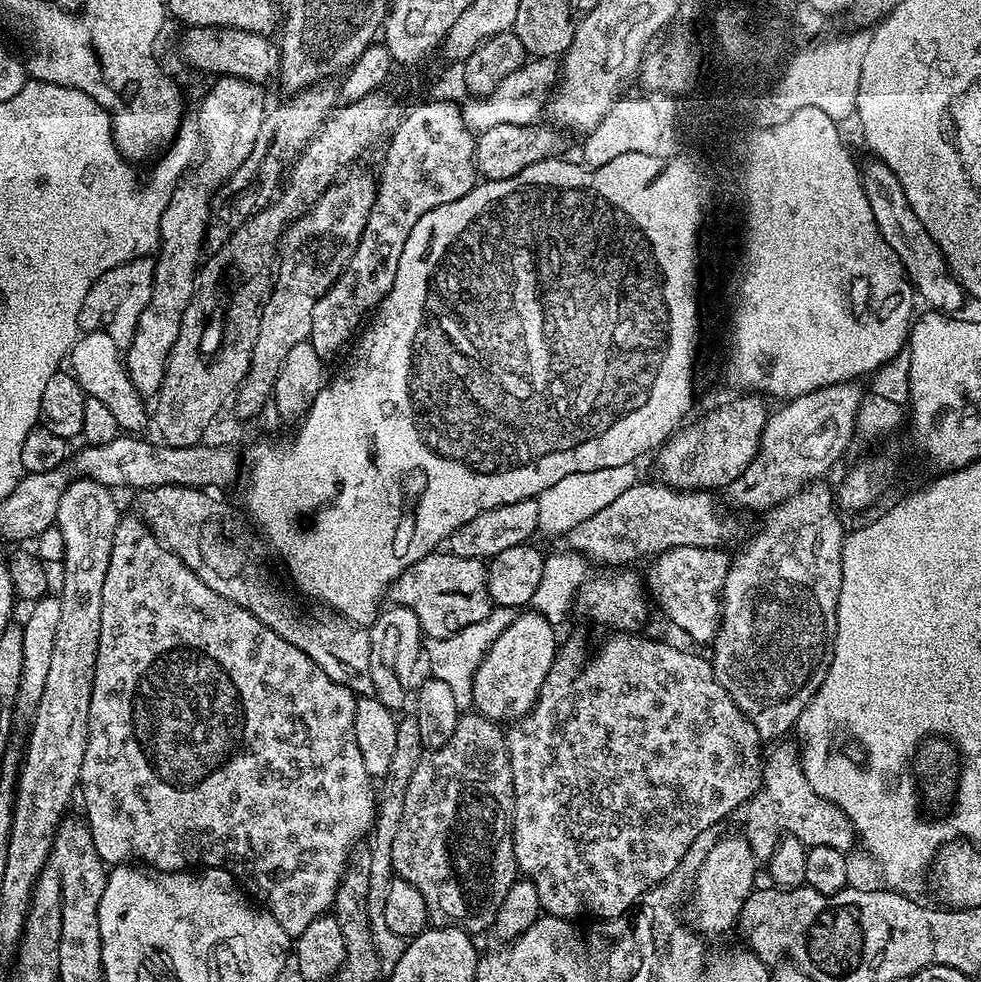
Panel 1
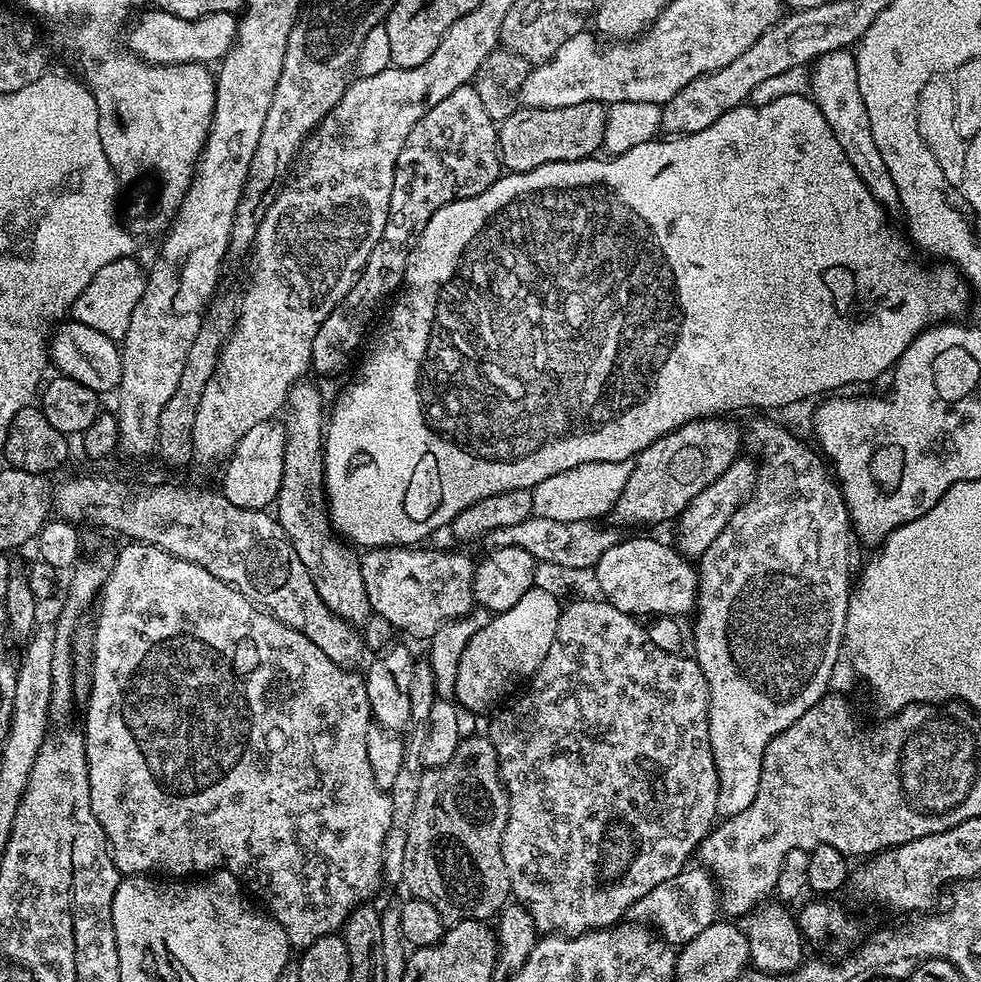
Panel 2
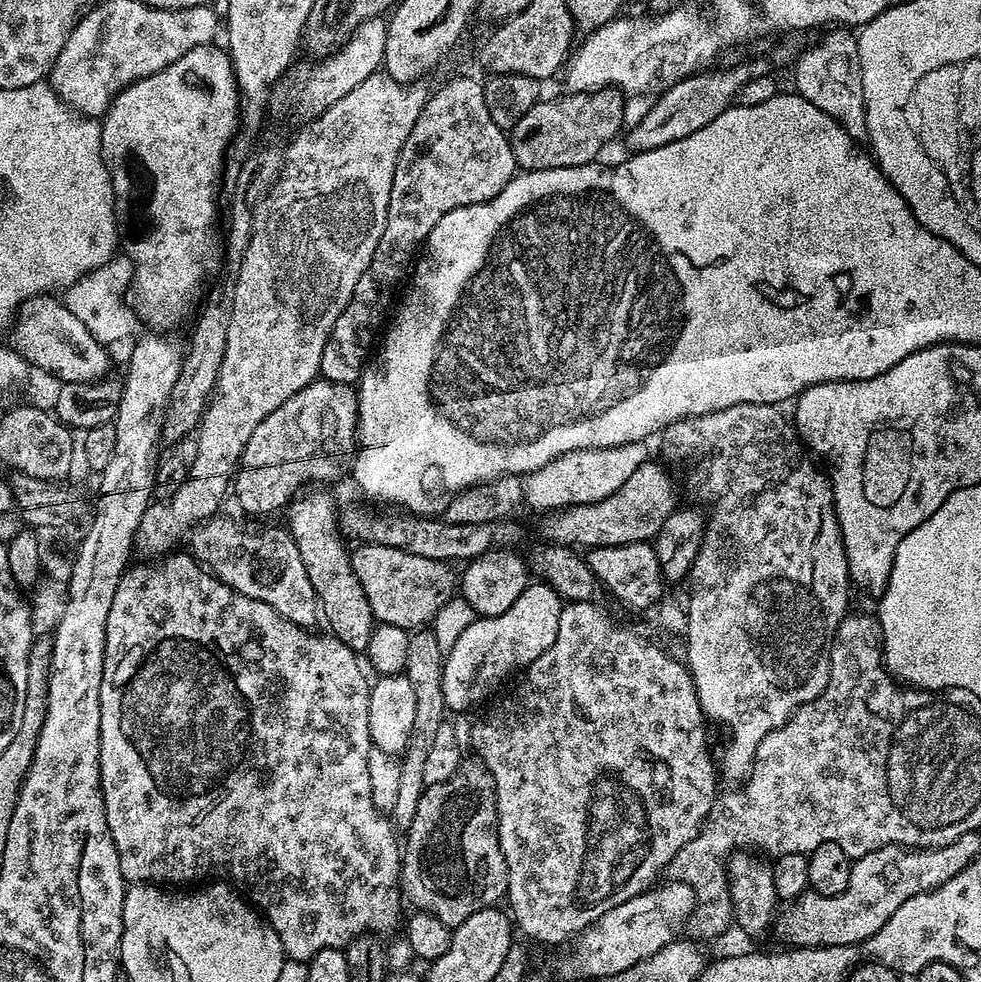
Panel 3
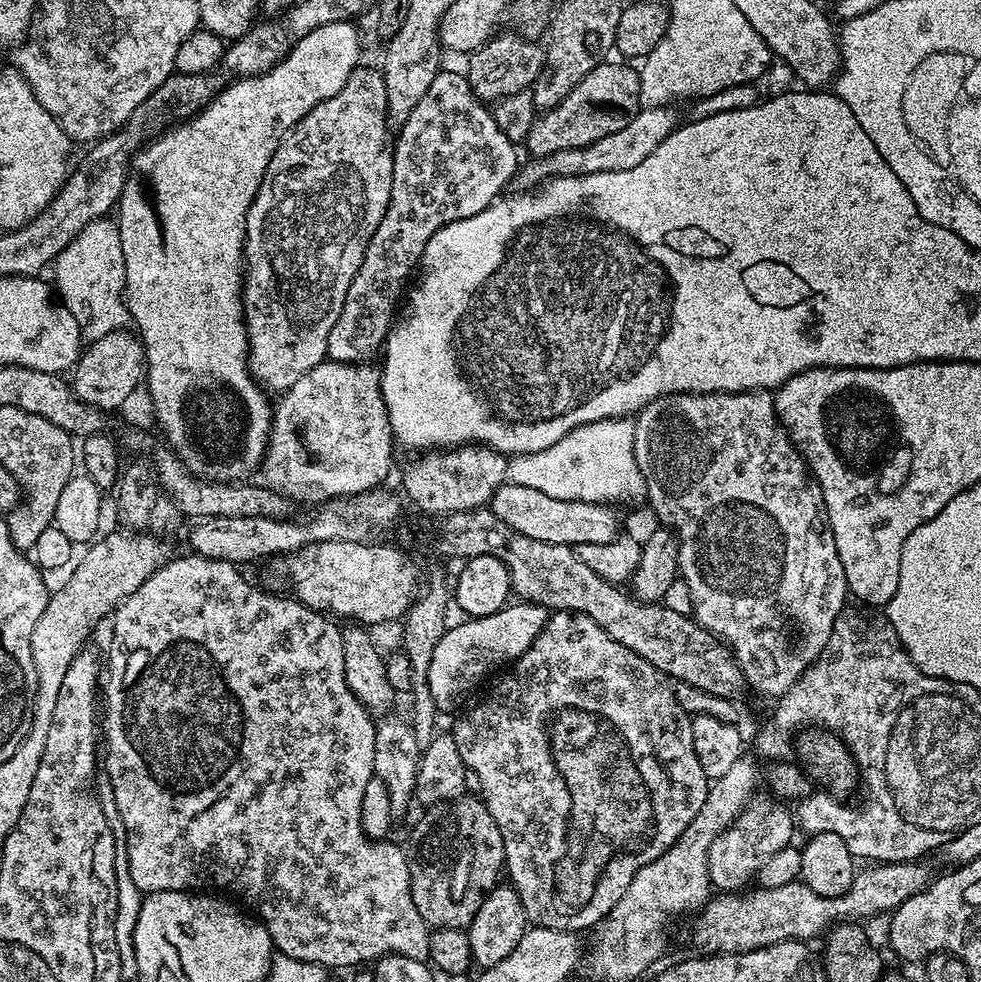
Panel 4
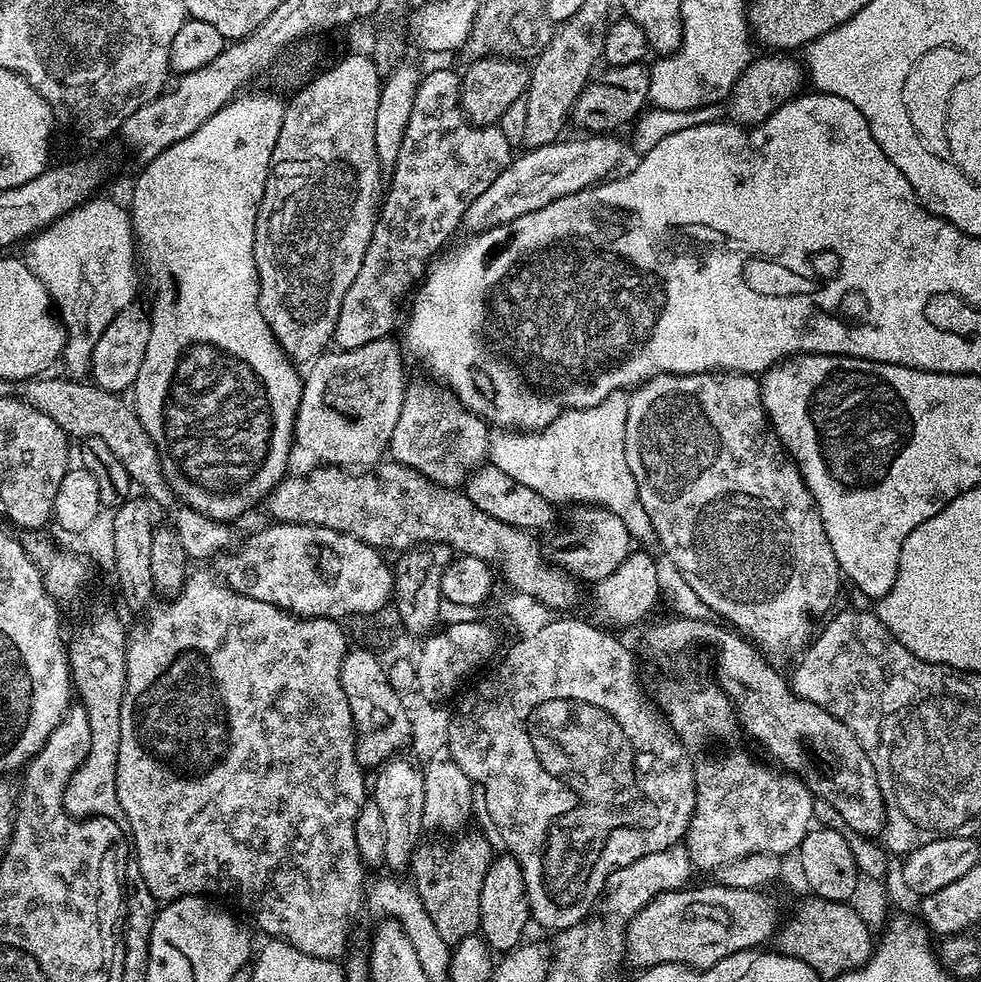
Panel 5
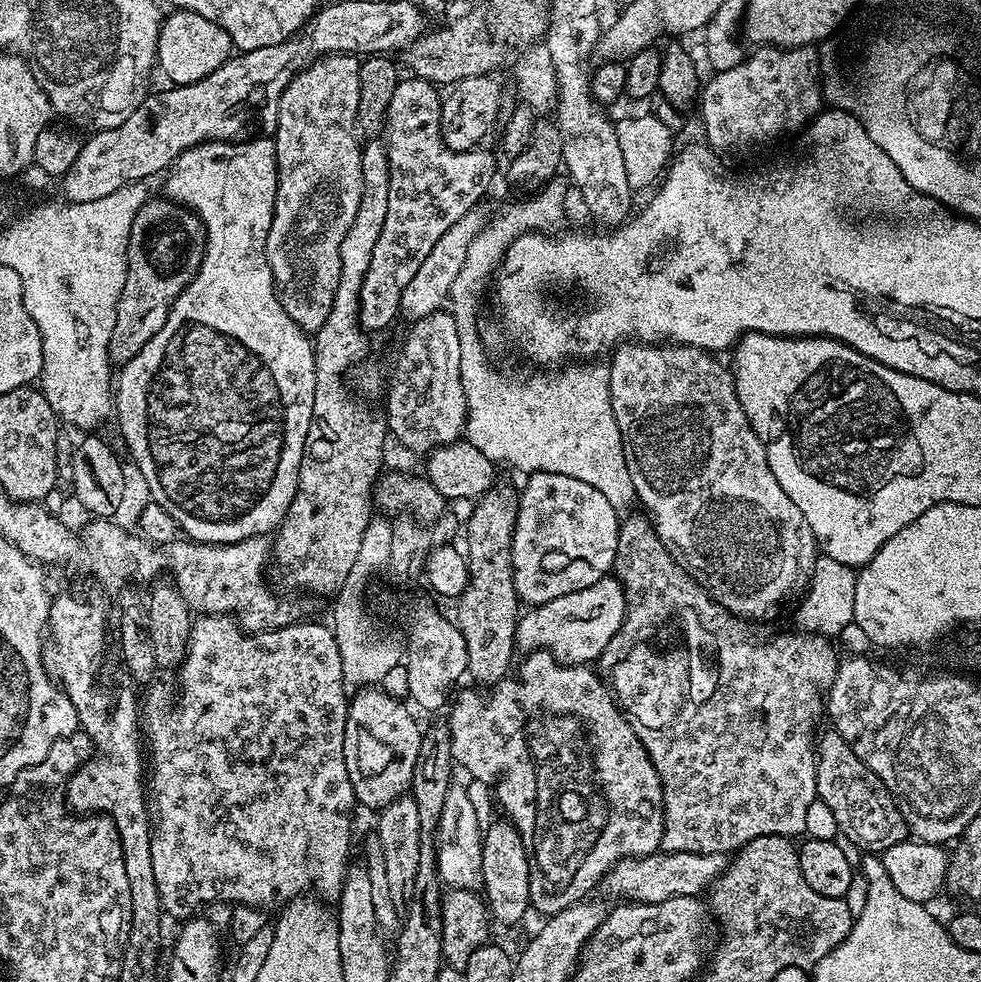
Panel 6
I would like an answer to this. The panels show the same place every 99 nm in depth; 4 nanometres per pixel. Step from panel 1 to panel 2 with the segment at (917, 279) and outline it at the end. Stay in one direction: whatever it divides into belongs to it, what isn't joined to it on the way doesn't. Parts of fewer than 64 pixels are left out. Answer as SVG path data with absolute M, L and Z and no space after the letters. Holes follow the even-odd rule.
M839 48L830 54L819 56L810 68L810 96L820 107L822 118L826 118L834 138L838 138L842 154L850 158L850 166L854 166L858 178L866 182L866 190L874 194L874 198L885 210L899 209L898 186L894 186L894 178L890 178L890 170L886 170L886 162L882 162L882 154L870 130L870 114L866 114L866 106L862 102L855 55Z

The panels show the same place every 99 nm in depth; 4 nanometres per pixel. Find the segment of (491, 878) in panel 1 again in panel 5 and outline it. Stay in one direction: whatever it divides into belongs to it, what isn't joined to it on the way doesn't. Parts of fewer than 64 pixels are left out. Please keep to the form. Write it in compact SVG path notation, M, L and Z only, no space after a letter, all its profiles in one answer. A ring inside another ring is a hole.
M467 832L449 839L452 840L449 844L420 843L410 865L411 879L426 906L426 914L430 914L430 922L434 922L438 934L442 934L449 946L467 936L477 935L482 882L494 859L494 851L487 838L480 832Z

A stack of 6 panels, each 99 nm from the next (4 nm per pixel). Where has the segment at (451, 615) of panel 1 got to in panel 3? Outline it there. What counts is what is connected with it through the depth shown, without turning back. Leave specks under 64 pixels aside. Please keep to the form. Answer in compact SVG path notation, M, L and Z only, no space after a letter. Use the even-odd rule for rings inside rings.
M360 544L351 553L354 574L358 574L358 582L362 582L362 590L366 590L366 598L372 607L372 615L379 623L407 628L423 629L431 625L446 602L457 595L458 576L451 563L422 558L418 554L410 554L405 548L391 548L377 544Z

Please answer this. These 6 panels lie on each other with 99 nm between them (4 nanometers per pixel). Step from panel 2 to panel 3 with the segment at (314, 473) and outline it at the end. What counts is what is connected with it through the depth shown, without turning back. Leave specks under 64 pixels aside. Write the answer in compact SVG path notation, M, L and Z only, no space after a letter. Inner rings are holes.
M301 491L287 505L286 527L298 546L298 554L302 554L306 574L310 574L323 623L324 620L328 623L327 631L353 652L367 653L374 617L370 602L366 598L366 590L362 590L362 582L358 582L358 574L354 574L349 545L340 535L338 504L332 501L328 492L308 491Z

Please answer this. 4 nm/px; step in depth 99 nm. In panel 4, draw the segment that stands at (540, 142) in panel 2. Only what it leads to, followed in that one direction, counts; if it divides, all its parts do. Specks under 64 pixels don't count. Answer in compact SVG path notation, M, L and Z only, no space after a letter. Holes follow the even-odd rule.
M601 61L558 106L545 109L535 117L524 141L525 148L532 152L533 157L589 145L591 141L614 134L633 119L640 106L640 73L629 63L610 61Z

